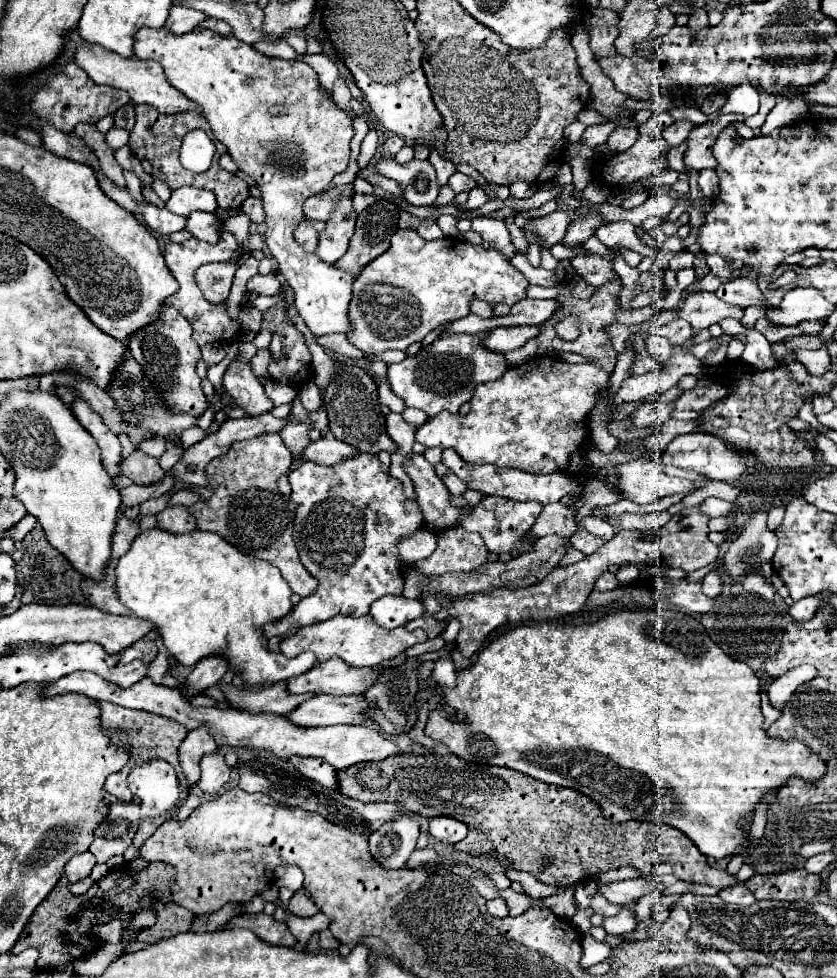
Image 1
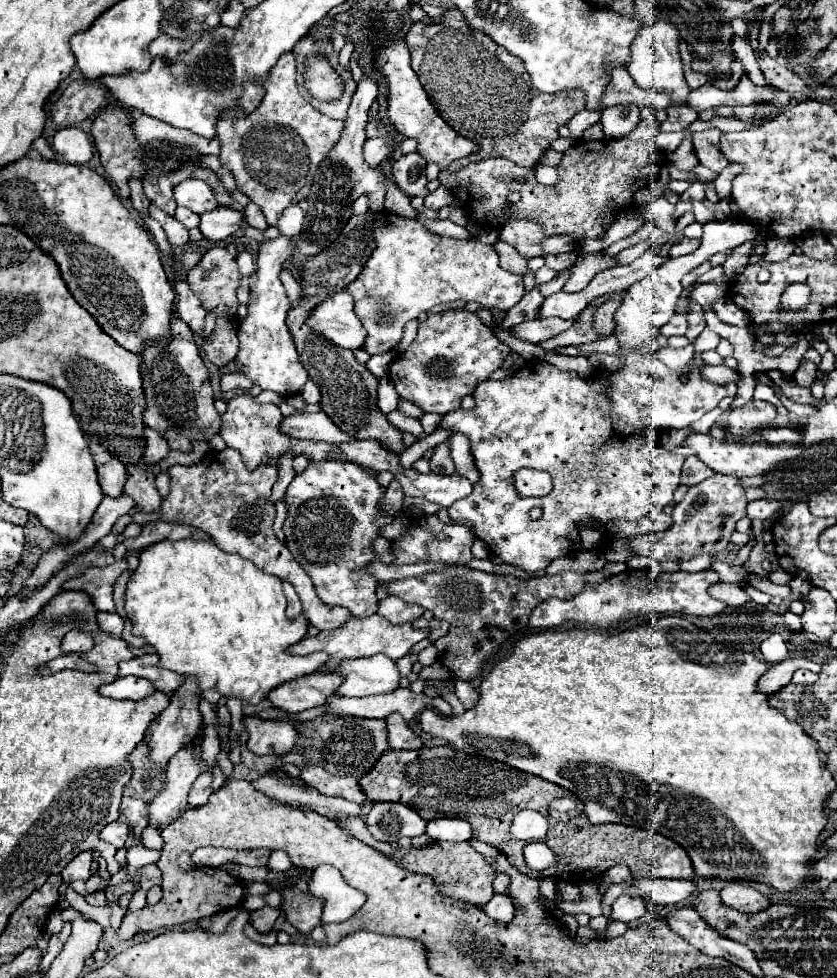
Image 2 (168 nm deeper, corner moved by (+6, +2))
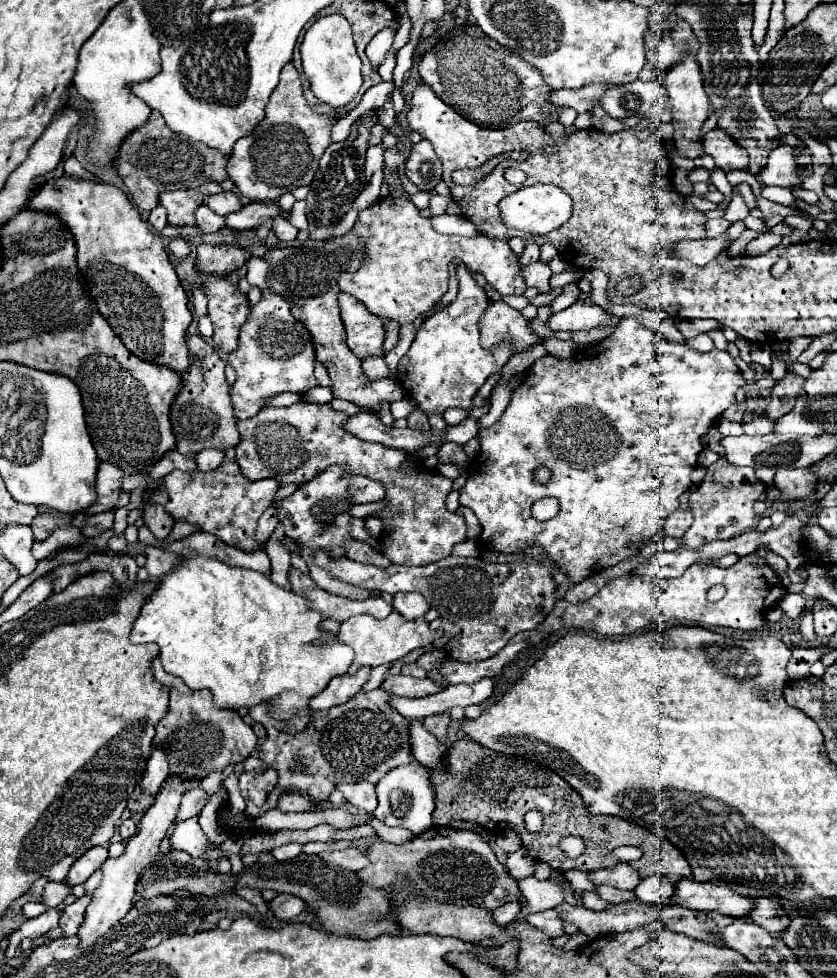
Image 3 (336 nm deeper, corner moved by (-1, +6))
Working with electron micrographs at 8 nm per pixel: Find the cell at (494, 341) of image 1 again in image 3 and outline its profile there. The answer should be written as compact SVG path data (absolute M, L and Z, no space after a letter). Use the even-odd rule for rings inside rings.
M576 302L570 308L556 312L548 318L548 326L554 332L560 330L568 330L568 332L576 332L576 330L592 330L600 324L618 324L620 318L610 318L600 306L590 306L586 302Z

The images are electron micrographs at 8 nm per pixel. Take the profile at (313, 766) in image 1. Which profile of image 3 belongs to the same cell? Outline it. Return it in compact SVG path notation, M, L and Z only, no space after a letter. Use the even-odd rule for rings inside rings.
M356 782L356 784L336 784L336 788L344 794L346 802L350 802L354 808L372 814L376 810L376 792L374 786L368 782Z

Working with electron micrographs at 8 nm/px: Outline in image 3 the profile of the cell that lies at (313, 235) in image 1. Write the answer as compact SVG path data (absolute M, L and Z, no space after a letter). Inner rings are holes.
M250 258L246 266L246 278L252 286L258 286L262 290L262 300L250 308L250 316L240 330L240 344L228 356L228 364L236 372L236 382L230 388L230 398L234 404L234 416L238 420L254 416L262 408L264 398L272 394L304 394L310 388L318 386L314 378L316 358L310 334L300 322L296 322L296 318L292 318L290 302L268 288L270 264L264 258Z

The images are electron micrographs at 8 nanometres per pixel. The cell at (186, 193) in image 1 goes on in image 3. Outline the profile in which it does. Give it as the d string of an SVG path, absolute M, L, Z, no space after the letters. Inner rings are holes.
M220 192L220 194L206 194L202 198L202 204L212 208L216 214L224 216L224 214L230 214L230 212L236 212L242 202L240 198L234 194L234 192Z

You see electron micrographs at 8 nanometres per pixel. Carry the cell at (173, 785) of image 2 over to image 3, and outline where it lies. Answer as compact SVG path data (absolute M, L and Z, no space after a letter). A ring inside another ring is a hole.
M170 774L160 792L156 794L156 802L152 808L146 810L142 822L140 822L140 832L128 840L126 844L126 850L120 858L108 858L104 864L102 864L102 872L104 872L104 878L102 878L102 884L100 888L96 888L96 892L92 894L92 902L88 904L86 908L86 916L84 916L84 922L78 926L78 940L80 940L80 950L88 950L90 946L96 944L98 938L102 938L118 920L122 920L126 916L126 912L132 908L132 902L134 902L134 886L140 878L140 872L150 866L156 856L158 856L158 848L160 848L160 842L162 838L168 834L170 826L174 824L176 816L178 816L178 808L180 808L180 800L182 800L182 794L186 792L186 780L182 774Z

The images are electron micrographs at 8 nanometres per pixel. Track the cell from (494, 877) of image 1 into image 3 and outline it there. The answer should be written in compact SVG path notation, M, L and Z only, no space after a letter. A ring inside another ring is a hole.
M544 910L544 912L534 912L534 914L528 914L526 916L526 922L548 932L552 938L556 936L562 936L564 934L564 928L562 928L562 918L558 916L556 910Z

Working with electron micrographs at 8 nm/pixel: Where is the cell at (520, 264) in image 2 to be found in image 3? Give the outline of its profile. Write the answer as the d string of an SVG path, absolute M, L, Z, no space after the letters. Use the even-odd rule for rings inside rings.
M532 262L528 266L520 266L520 272L526 280L526 286L534 286L540 292L548 292L550 290L550 268L542 262Z

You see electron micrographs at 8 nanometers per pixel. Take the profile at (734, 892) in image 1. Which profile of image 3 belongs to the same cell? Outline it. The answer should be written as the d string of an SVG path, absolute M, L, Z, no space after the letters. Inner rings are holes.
M752 898L754 908L750 910L748 918L760 926L764 926L766 930L770 930L772 934L782 932L788 924L790 918L786 914L786 910L782 908L782 904L778 904L776 898Z

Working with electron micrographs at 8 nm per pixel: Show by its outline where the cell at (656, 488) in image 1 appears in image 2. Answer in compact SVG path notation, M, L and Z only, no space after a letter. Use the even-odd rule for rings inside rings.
M739 220L707 222L703 228L707 228L707 232L703 234L701 246L693 254L673 258L671 262L659 266L653 274L635 282L627 290L623 304L615 312L617 329L614 335L620 347L617 354L622 364L620 370L599 370L594 376L592 374L589 378L581 378L577 372L563 372L543 360L531 360L523 364L523 368L507 380L481 382L473 394L477 400L477 406L473 410L457 410L443 416L441 428L453 428L455 432L463 432L471 438L471 452L481 474L479 482L473 484L475 492L449 506L449 517L454 523L471 520L475 524L475 536L481 538L489 546L489 552L499 556L505 564L517 566L527 572L535 572L547 568L557 558L569 556L569 552L575 550L599 551L605 546L599 542L603 542L603 526L607 522L639 520L641 516L651 514L655 510L661 512L665 506L673 502L673 494L681 484L679 476L685 456L665 450L657 444L657 438L647 438L647 434L691 426L703 414L717 408L721 398L727 396L727 390L725 386L703 378L703 362L689 362L685 368L677 370L665 366L659 360L657 334L659 328L667 324L669 318L675 314L673 308L683 292L681 280L687 272L701 266L713 254L741 246L743 242L755 240L759 236L755 226L749 226L749 222ZM521 468L547 470L553 480L552 491L542 500L521 498L513 488L513 474ZM535 506L543 508L541 520L529 518L529 510Z

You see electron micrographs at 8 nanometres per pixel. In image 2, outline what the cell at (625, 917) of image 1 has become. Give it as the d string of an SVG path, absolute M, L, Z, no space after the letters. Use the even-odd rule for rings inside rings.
M621 896L617 898L617 902L613 902L613 920L621 920L621 922L633 922L637 918L641 918L645 914L645 902L641 902L641 898L629 898L629 896Z

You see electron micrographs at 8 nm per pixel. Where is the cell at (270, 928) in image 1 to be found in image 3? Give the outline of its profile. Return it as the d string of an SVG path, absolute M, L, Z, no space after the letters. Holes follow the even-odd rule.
M278 894L274 900L268 902L268 908L274 912L274 916L282 922L290 922L304 910L304 902L290 894Z

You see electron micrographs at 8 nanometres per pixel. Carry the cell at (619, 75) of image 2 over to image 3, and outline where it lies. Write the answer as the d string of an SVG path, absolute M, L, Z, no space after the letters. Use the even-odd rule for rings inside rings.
M592 84L576 90L556 90L550 96L550 102L556 106L568 106L574 108L578 114L592 112L592 108L600 102L605 91L610 90L612 84Z

